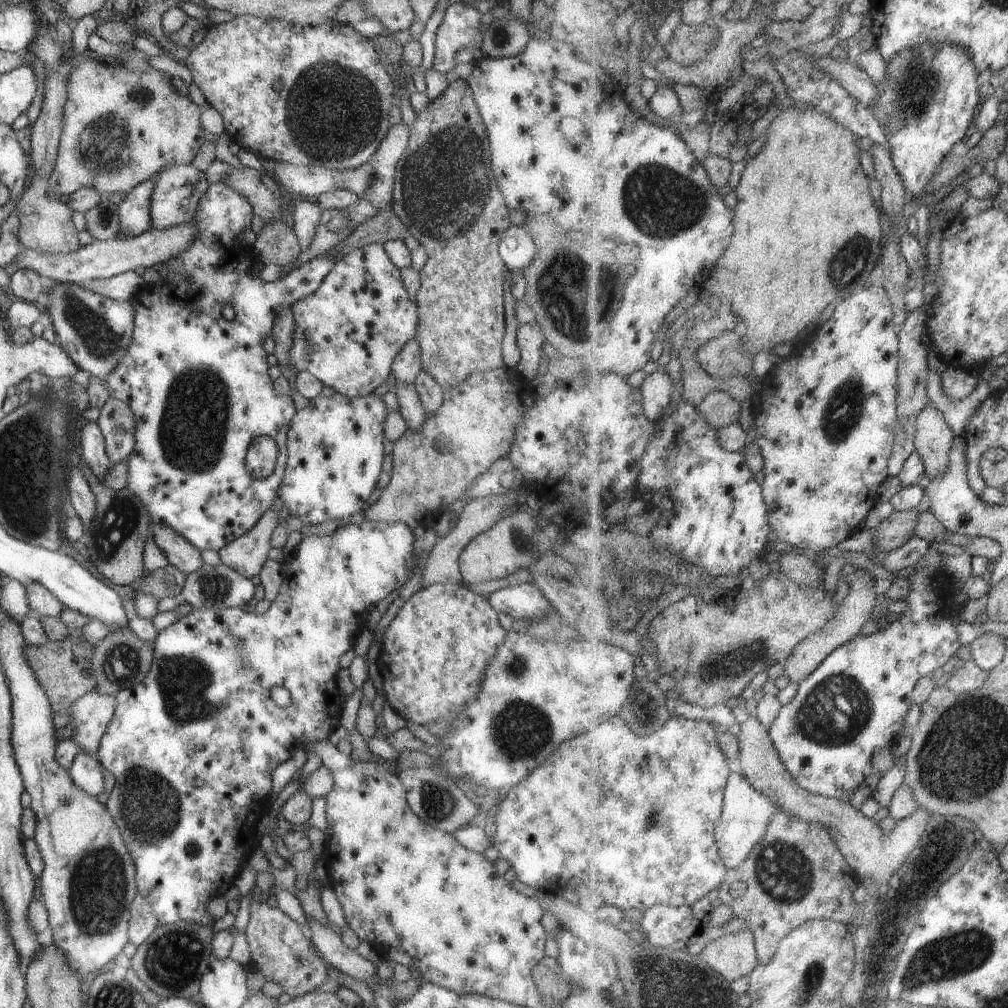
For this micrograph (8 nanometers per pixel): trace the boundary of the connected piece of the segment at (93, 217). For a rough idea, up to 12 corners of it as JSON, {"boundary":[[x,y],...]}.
{"boundary":[[97,202],[84,213],[95,241],[115,239],[118,206]]}

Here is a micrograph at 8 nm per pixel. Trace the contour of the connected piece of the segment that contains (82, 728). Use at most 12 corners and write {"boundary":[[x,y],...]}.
{"boundary":[[93,688],[71,703],[71,738],[95,754],[115,708]]}

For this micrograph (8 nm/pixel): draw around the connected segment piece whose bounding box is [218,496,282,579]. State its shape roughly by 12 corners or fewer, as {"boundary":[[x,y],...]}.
{"boundary":[[274,501],[240,537],[218,550],[220,561],[250,579],[267,559],[279,526]]}

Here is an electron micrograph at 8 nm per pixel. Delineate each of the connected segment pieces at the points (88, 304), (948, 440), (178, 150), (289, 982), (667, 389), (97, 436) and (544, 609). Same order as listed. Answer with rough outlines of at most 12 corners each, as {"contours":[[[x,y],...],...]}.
{"contours":[[[47,282],[44,318],[78,370],[105,382],[134,308]],[[928,405],[914,443],[931,480],[950,466],[956,434]],[[79,61],[50,197],[186,165],[202,107],[161,71]],[[257,901],[244,932],[251,964],[289,996],[328,979],[309,935]],[[663,369],[641,386],[644,413],[657,424],[668,412],[673,386]],[[87,422],[79,442],[85,467],[99,481],[113,465],[98,424]],[[526,581],[492,592],[488,604],[517,619],[541,619],[551,603]]]}

